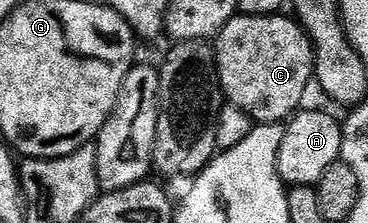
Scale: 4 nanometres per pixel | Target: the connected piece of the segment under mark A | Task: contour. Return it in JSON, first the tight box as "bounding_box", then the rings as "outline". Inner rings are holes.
{"bounding_box":[277,109,343,186],"outline":[[[307,109],[296,112],[286,122],[281,139],[281,151],[277,155],[279,177],[288,186],[318,186],[320,179],[343,156],[343,127],[340,118],[331,113],[322,113],[319,109]]]}

